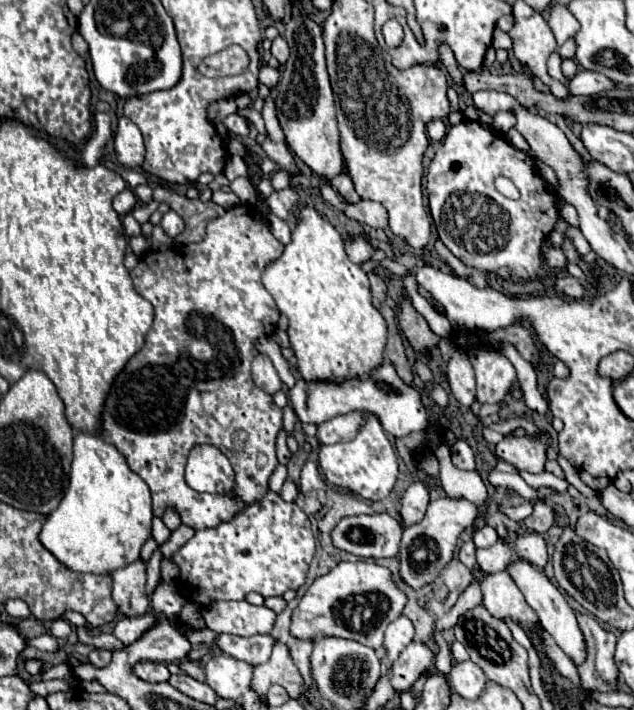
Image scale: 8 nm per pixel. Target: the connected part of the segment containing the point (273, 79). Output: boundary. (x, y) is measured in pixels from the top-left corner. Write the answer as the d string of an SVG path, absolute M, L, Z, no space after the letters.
M263 64L261 70L259 70L259 82L265 84L267 88L271 88L273 84L277 84L277 80L279 80L279 72L273 70L273 68L269 68L267 64Z

